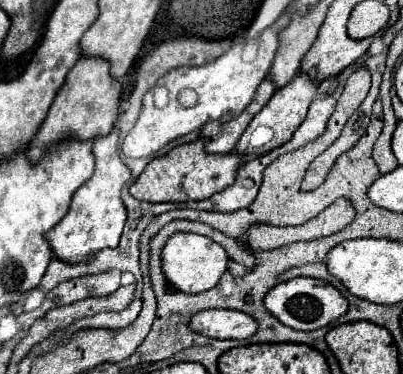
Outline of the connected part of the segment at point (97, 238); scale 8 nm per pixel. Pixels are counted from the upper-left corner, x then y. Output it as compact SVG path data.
M113 128L113 132L107 136L95 138L93 142L95 174L73 194L69 212L63 216L63 220L45 232L53 254L67 264L85 264L91 260L91 254L97 254L103 248L119 246L119 238L127 220L127 210L121 202L121 188L129 182L131 170L119 158L117 144L119 144L117 128Z

